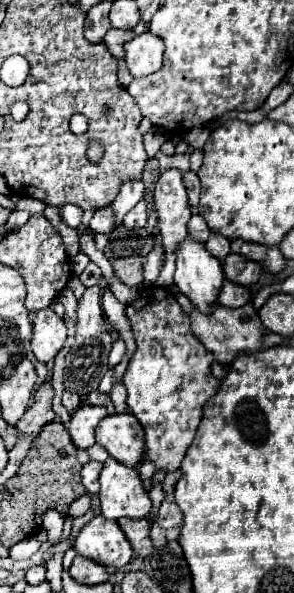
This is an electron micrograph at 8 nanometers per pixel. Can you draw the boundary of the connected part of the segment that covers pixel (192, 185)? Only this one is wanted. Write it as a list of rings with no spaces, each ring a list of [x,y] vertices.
[[[183,172],[183,182],[185,182],[185,188],[187,188],[187,196],[189,196],[189,204],[193,206],[193,214],[197,214],[197,206],[199,206],[199,190],[201,190],[201,184],[199,184],[199,178],[195,172]]]

